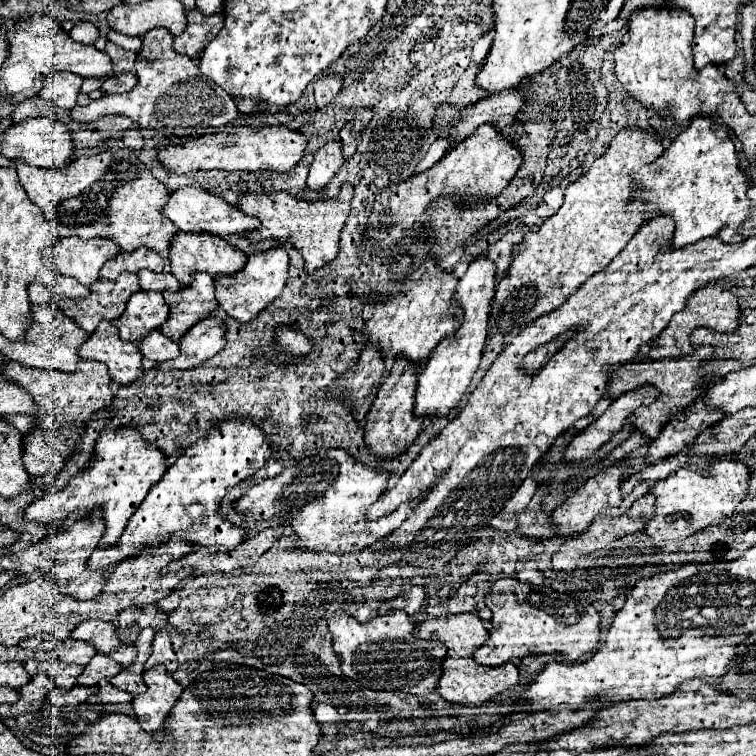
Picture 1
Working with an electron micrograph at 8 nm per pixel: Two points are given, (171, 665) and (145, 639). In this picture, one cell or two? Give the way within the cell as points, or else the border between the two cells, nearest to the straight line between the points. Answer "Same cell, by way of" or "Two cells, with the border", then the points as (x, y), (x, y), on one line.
Two cells, with the border (144, 663), (152, 655), (154, 638), (156, 637), (157, 633)

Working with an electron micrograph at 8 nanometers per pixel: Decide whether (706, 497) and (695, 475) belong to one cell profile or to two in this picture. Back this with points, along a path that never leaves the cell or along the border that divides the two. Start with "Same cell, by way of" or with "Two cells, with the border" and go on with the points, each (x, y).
Same cell, by way of (697, 486)

